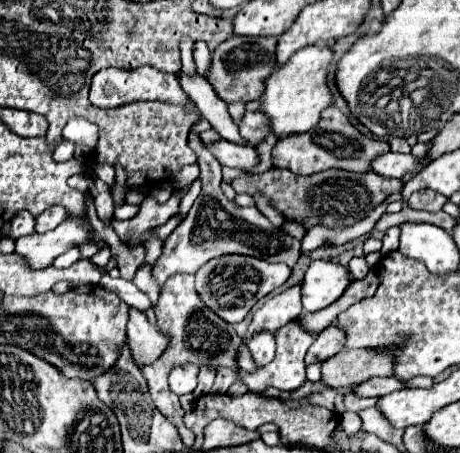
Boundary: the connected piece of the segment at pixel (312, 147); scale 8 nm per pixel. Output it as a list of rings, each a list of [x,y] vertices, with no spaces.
[[[327,107],[327,111],[323,111],[317,127],[313,127],[307,133],[289,135],[287,139],[281,139],[275,145],[273,163],[277,167],[291,169],[297,175],[311,175],[311,173],[319,173],[323,169],[333,169],[333,167],[357,171],[357,173],[367,173],[371,167],[371,161],[379,155],[385,155],[385,153],[389,153],[387,141],[365,137],[359,129],[355,129],[351,125],[351,121],[341,113],[341,109]]]

